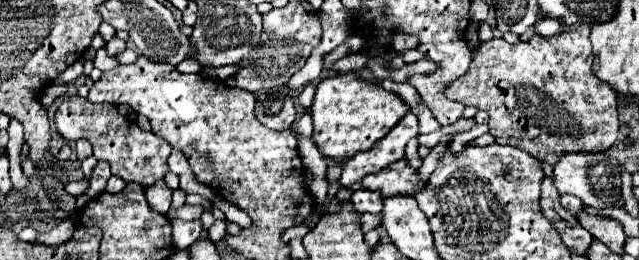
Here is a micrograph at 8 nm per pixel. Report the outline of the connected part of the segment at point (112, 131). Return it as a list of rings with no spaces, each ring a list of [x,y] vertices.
[[[72,96],[62,100],[58,112],[54,114],[54,124],[66,140],[86,138],[88,142],[92,142],[96,160],[106,160],[112,168],[112,174],[120,176],[124,182],[138,182],[140,186],[148,188],[162,180],[168,172],[168,156],[172,152],[172,146],[164,138],[152,132],[144,132],[134,122],[128,122],[124,126],[122,114],[116,110],[116,106],[94,104],[88,98]]]

